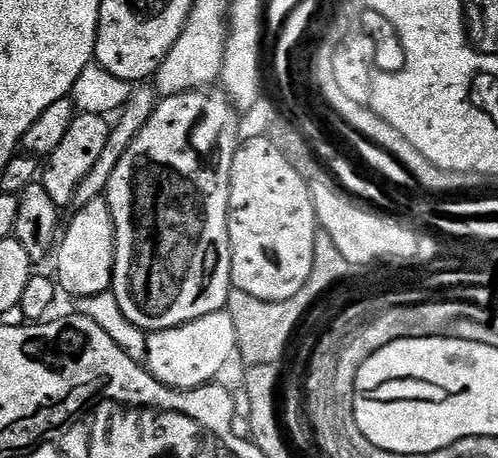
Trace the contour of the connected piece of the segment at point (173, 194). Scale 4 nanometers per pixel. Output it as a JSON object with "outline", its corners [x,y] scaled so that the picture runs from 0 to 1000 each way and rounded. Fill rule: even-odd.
{"outline":[[[442,194],[378,197],[373,205],[341,205],[317,221],[303,245],[303,262],[295,262],[279,297],[263,306],[255,332],[247,332],[247,349],[239,349],[239,358],[231,358],[231,376],[223,376],[215,417],[223,472],[231,489],[231,576],[223,635],[255,699],[283,721],[293,725],[341,721],[384,699],[400,699],[400,690],[450,677],[460,666],[460,638],[468,620],[460,539],[460,413],[464,410],[464,358],[480,317],[476,275],[480,284],[480,247],[460,223],[458,210]]]}

